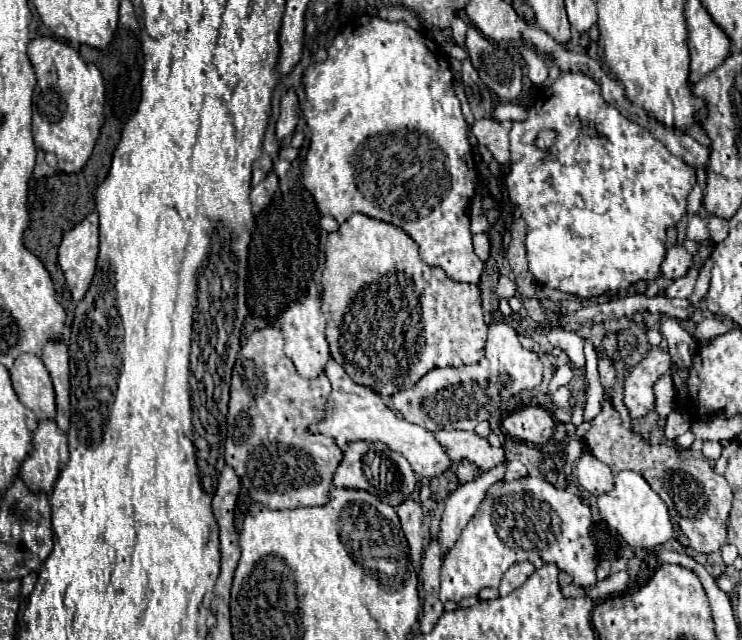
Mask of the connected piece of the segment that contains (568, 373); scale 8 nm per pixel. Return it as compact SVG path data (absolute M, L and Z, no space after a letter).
M566 364L558 368L549 383L548 393L552 393L559 389L561 386L566 386L574 376L574 372L570 364Z

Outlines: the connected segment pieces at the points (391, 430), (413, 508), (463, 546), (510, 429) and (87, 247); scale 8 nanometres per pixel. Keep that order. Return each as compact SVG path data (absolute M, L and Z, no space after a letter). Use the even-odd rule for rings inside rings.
M329 359L327 367L325 367L325 375L329 377L333 389L325 403L323 419L309 425L309 433L331 437L331 439L335 439L335 443L339 447L343 447L345 443L351 443L351 441L359 441L359 439L361 441L381 441L389 449L401 453L419 477L435 477L451 467L451 459L445 455L443 447L433 439L431 431L397 417L391 409L387 409L381 403L381 399L375 395L373 389L353 383L349 379L349 375L345 373L345 369L335 359Z
M405 499L399 507L397 507L397 515L401 519L401 527L403 533L409 541L409 549L411 549L411 563L417 567L421 563L421 555L423 555L423 511L421 505L415 503L413 499Z
M521 477L515 481L499 481L493 483L481 501L477 513L463 529L459 541L455 547L445 555L443 567L441 567L441 591L439 599L445 601L459 601L463 597L477 595L483 587L499 587L499 581L503 573L521 561L529 561L535 565L535 569L541 569L547 563L555 563L561 571L569 573L573 577L573 585L579 587L593 587L597 583L595 569L599 563L597 557L597 545L593 541L593 521L591 521L591 509L581 503L581 499L567 491L567 489L555 489L545 479L535 477ZM497 521L503 521L503 541L497 535Z
M529 405L507 413L501 419L501 429L517 441L543 447L547 441L551 441L551 435L555 431L555 419L547 409L539 405Z
M89 213L79 225L63 235L59 245L59 265L75 301L85 297L95 273L99 251L97 225L97 213Z

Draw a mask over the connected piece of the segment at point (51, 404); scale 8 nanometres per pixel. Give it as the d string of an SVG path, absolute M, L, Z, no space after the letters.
M21 353L9 369L13 389L19 401L29 407L37 419L55 417L55 399L51 399L53 385L47 367L33 353Z

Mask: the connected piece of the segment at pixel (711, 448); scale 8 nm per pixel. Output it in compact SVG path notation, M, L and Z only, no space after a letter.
M705 441L705 443L703 443L703 455L705 455L709 461L719 459L719 455L721 455L721 443L719 443L719 441Z

